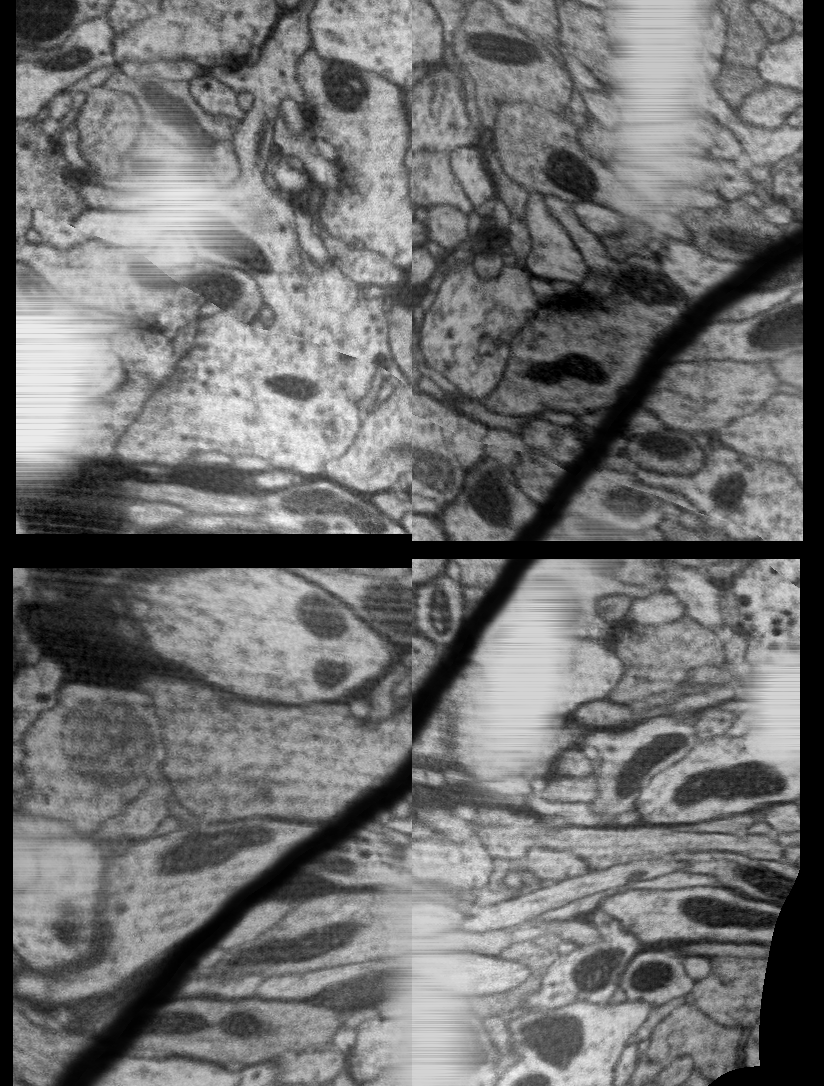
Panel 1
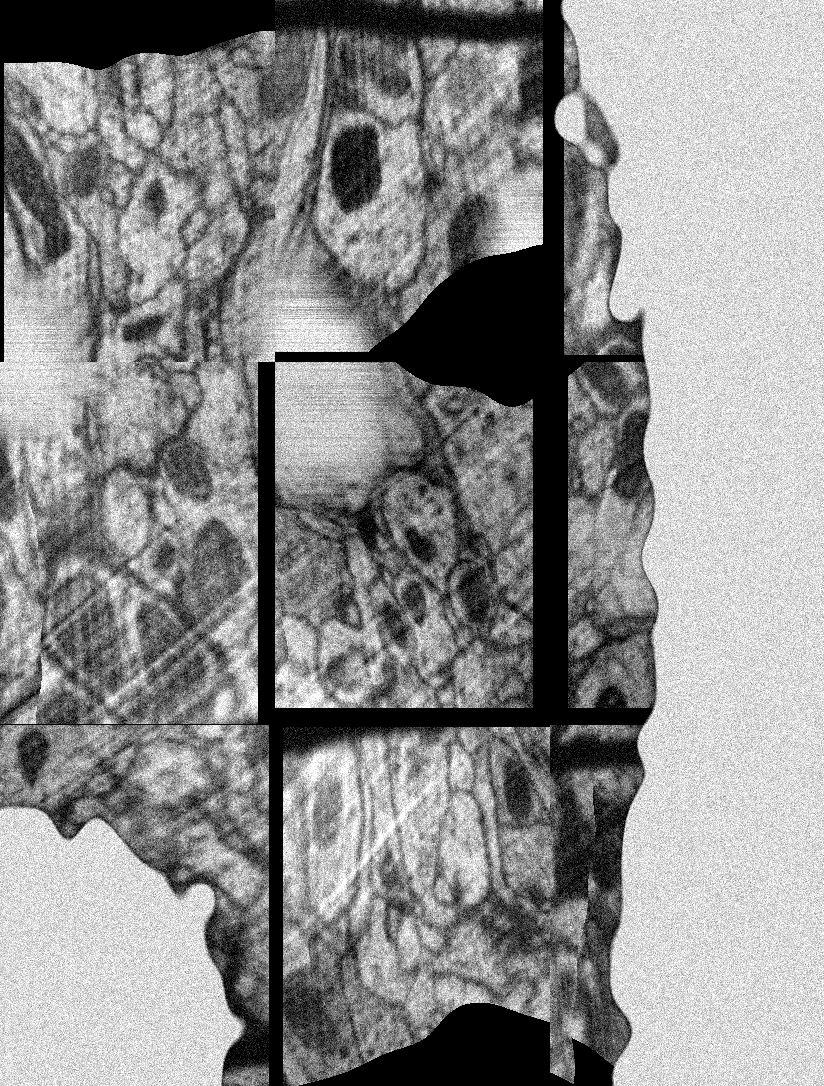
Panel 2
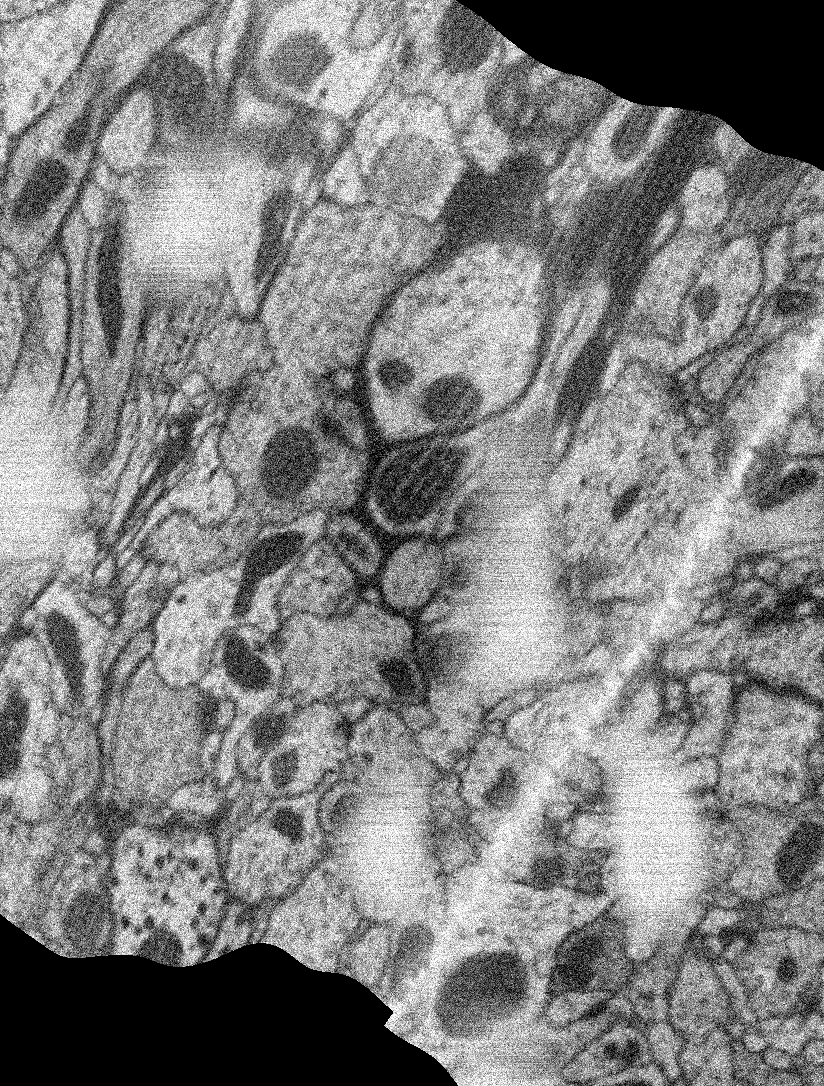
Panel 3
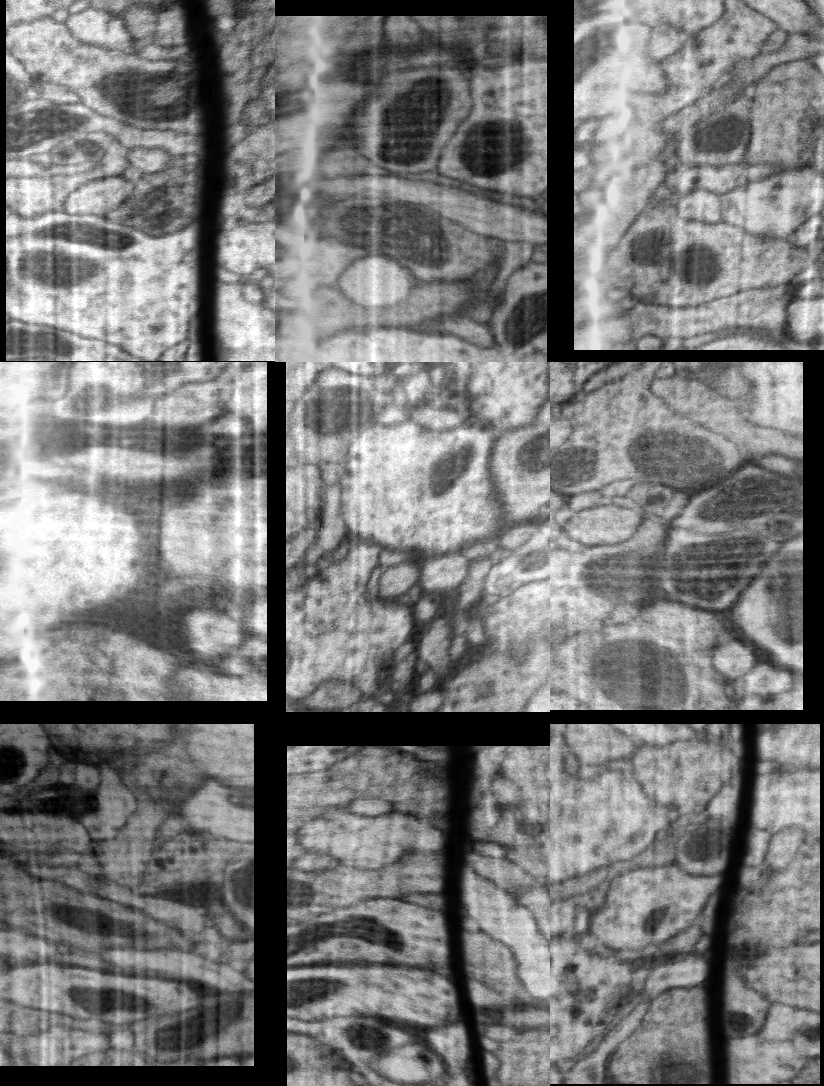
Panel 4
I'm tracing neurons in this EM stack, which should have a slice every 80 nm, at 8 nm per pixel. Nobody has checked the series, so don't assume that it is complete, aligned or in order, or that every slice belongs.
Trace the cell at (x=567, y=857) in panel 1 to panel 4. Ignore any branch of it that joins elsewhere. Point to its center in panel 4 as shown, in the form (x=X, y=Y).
(x=477, y=956)

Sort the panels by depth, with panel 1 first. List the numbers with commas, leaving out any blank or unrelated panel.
1, 3, 2, 4

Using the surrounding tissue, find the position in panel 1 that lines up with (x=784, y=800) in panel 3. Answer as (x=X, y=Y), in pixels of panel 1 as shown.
(x=456, y=79)

